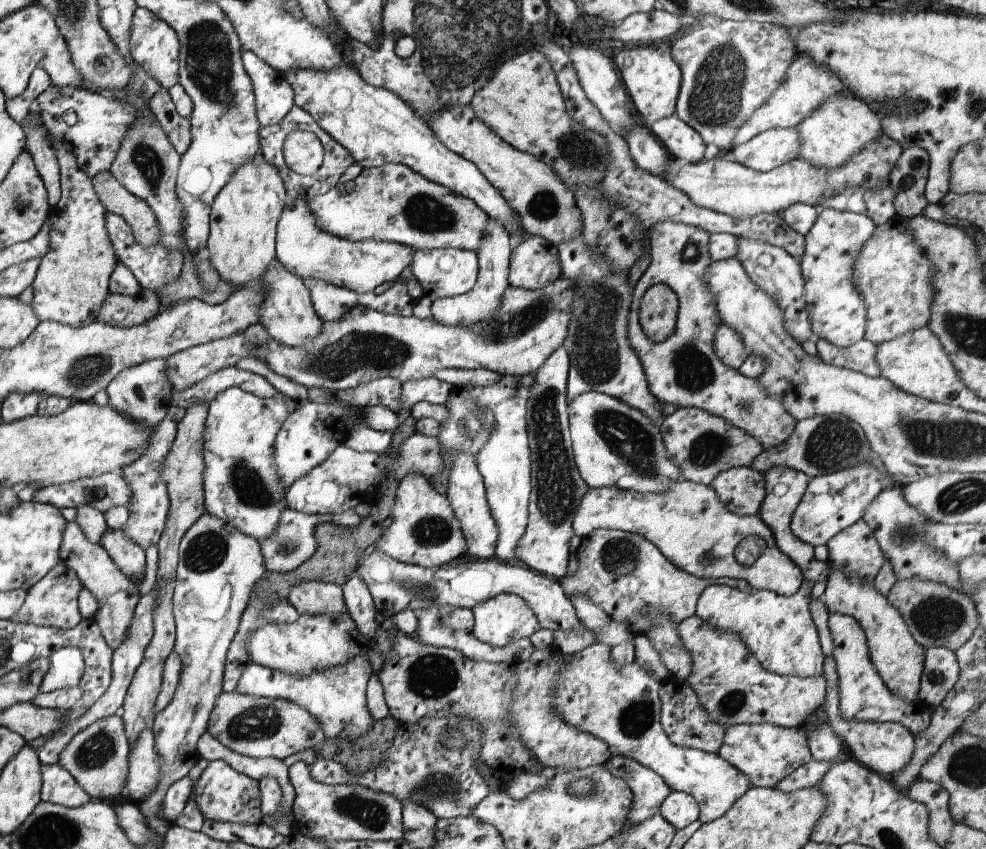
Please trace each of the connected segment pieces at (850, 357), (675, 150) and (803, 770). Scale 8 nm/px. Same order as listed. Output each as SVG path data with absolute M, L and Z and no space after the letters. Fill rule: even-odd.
M863 338L852 346L840 348L822 339L816 339L816 342L818 349L817 355L824 362L861 372L867 377L879 376L879 368L875 361L877 346L874 343Z
M678 115L657 120L650 130L672 158L691 163L704 158L707 144L702 135Z
M847 750L834 761L817 761L813 758L810 762L797 768L792 774L778 781L774 788L785 793L791 793L803 788L814 787L834 763L839 763L848 758L850 758L850 754Z

